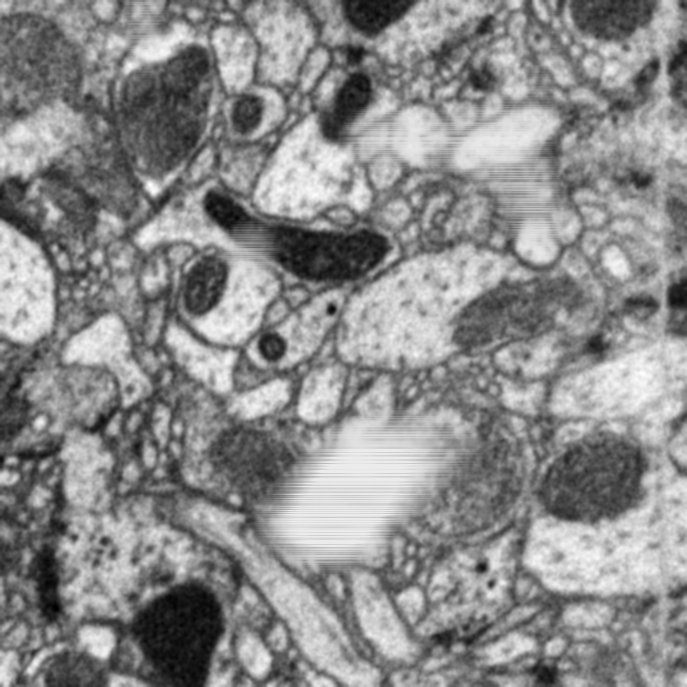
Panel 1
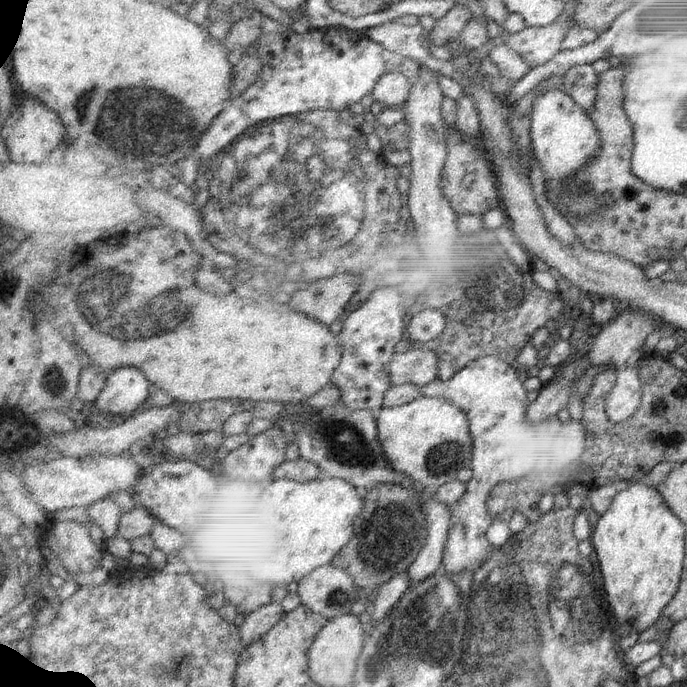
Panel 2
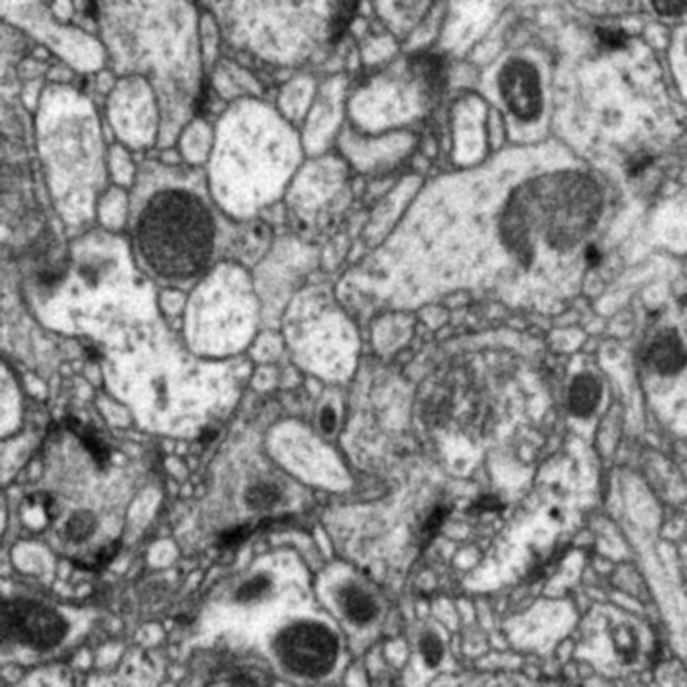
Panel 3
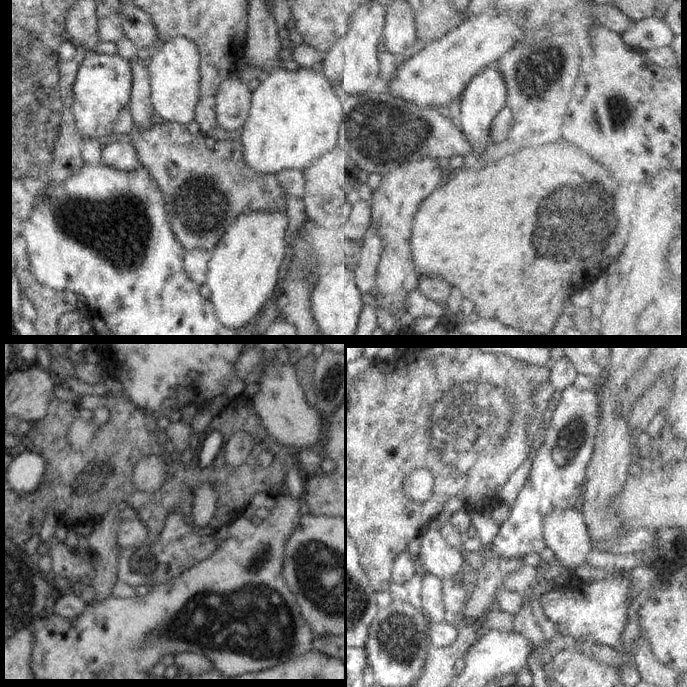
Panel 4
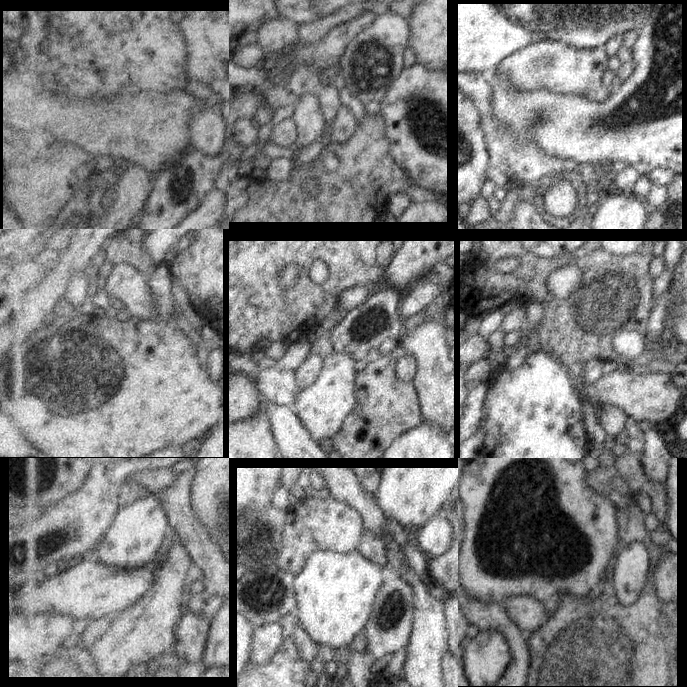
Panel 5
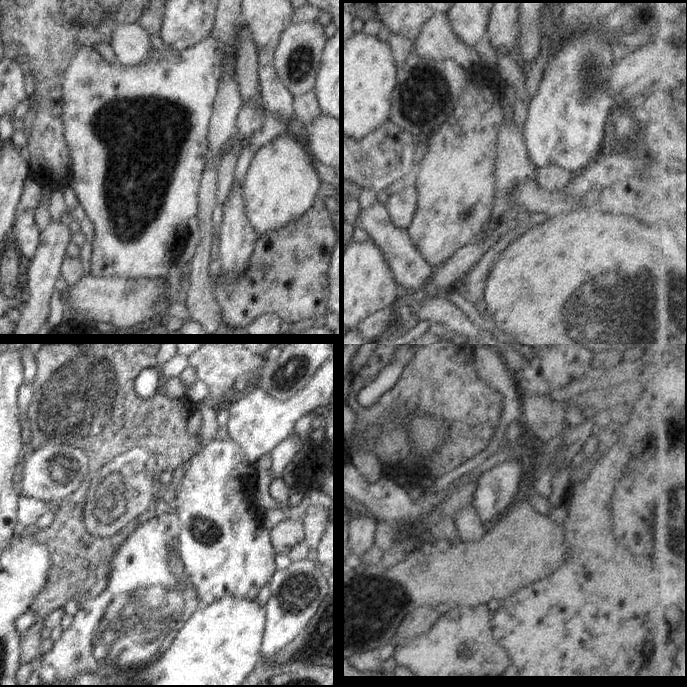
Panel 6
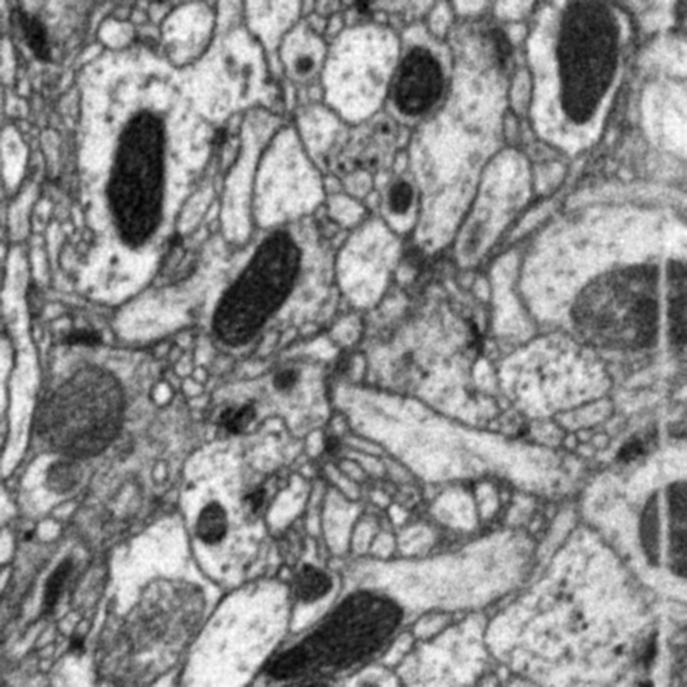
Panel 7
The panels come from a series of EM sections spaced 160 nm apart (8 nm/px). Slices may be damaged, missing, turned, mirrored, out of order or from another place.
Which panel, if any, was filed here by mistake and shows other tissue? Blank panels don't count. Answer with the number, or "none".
none

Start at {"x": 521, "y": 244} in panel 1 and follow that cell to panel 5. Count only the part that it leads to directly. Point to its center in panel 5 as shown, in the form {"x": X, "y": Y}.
{"x": 137, "y": 531}

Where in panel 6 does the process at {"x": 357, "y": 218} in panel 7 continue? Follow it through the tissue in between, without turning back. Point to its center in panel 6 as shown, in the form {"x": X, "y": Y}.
{"x": 408, "y": 264}

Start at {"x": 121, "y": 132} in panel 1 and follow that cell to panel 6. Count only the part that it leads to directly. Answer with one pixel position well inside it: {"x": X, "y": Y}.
{"x": 189, "y": 18}

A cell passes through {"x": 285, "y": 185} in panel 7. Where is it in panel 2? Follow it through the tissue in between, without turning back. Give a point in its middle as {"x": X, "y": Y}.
{"x": 429, "y": 439}

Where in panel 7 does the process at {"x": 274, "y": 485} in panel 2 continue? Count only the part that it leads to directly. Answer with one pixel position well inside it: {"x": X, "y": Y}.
{"x": 362, "y": 59}

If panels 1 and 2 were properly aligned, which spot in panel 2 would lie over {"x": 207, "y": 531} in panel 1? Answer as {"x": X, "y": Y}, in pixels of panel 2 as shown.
{"x": 540, "y": 220}

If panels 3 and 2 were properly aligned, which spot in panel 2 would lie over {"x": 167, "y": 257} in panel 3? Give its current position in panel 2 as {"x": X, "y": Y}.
{"x": 411, "y": 528}

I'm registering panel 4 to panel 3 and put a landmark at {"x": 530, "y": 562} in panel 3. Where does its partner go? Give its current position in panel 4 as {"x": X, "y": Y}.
{"x": 512, "y": 583}

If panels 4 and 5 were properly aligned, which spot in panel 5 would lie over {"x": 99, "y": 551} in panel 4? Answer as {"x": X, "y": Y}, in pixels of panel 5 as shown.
{"x": 640, "y": 214}

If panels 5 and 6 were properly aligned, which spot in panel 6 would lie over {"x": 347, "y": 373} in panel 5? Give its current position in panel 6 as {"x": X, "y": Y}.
{"x": 331, "y": 315}

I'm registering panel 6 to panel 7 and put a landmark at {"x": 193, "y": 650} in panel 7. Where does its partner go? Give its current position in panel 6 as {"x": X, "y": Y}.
{"x": 182, "y": 648}

